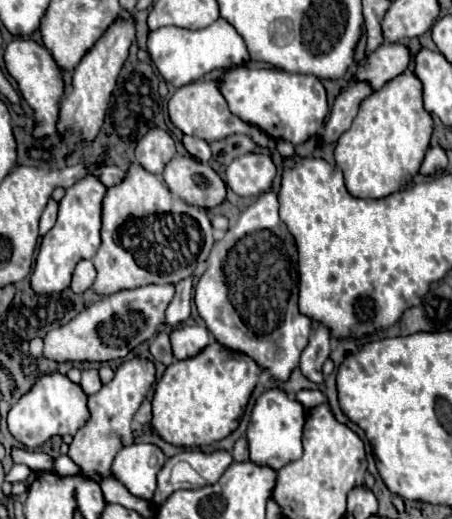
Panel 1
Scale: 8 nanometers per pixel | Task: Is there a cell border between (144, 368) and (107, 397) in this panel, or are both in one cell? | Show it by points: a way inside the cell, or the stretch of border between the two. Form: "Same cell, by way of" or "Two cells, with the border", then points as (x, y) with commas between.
Same cell, by way of (120, 378)

